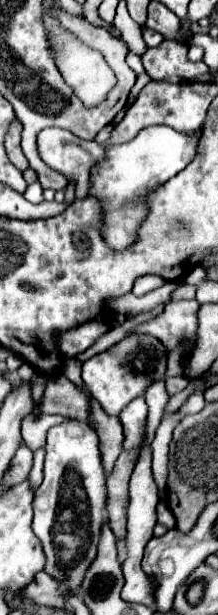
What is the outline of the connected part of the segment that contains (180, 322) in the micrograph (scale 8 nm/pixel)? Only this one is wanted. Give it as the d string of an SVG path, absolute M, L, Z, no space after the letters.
M185 299L183 301L169 301L165 305L165 311L159 317L139 325L133 331L151 333L153 337L159 337L163 341L163 345L167 345L167 349L171 351L175 329L195 329L197 309L199 309L199 303L195 299L191 299L191 301L185 301Z

